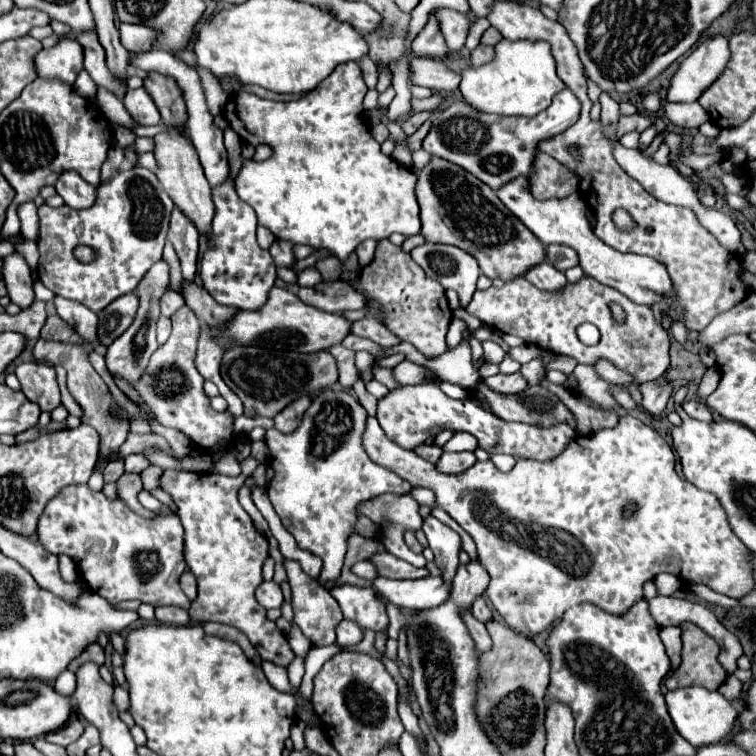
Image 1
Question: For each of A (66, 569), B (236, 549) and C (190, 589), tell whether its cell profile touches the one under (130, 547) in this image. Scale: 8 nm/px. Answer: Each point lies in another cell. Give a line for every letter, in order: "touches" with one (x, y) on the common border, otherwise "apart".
A: touches (72, 559)
B: touches (183, 539)
C: touches (181, 587)

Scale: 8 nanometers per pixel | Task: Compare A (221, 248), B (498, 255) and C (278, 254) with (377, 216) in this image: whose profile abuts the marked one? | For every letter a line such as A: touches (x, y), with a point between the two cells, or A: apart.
A: touches (245, 201)
B: touches (417, 202)
C: touches (285, 239)

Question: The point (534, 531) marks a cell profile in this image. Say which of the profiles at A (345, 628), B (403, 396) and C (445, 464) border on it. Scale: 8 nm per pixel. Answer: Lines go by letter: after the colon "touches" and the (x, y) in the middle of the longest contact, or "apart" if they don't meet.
A: apart
B: touches (549, 459)
C: touches (454, 473)

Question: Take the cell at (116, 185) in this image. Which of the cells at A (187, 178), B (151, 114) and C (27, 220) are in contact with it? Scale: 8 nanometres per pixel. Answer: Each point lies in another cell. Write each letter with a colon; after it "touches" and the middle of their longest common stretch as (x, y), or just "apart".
A: touches (164, 189)
B: apart
C: touches (38, 223)

